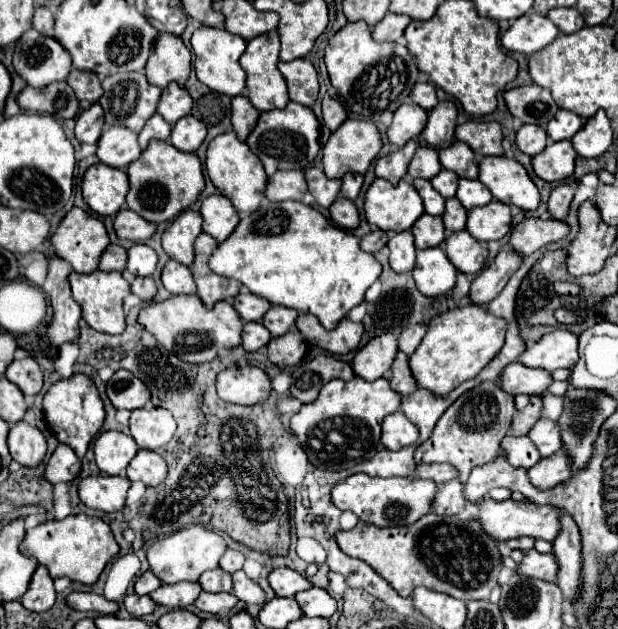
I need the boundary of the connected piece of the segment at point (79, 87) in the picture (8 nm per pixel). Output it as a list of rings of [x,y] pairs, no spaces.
[[[72,68],[72,72],[68,74],[68,84],[76,92],[78,100],[88,100],[90,104],[94,104],[102,96],[100,78],[94,72],[84,72],[84,70]]]

